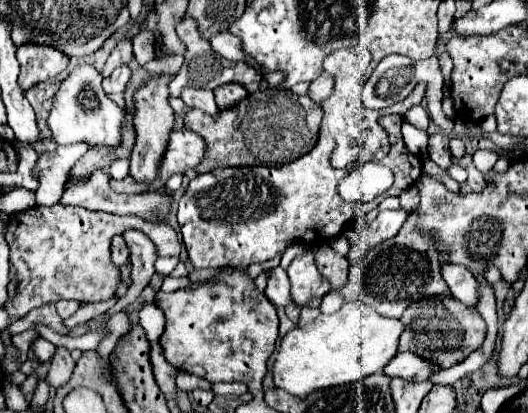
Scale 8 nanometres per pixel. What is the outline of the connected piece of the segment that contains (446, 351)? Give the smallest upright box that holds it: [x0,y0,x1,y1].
[398,295,486,369]

